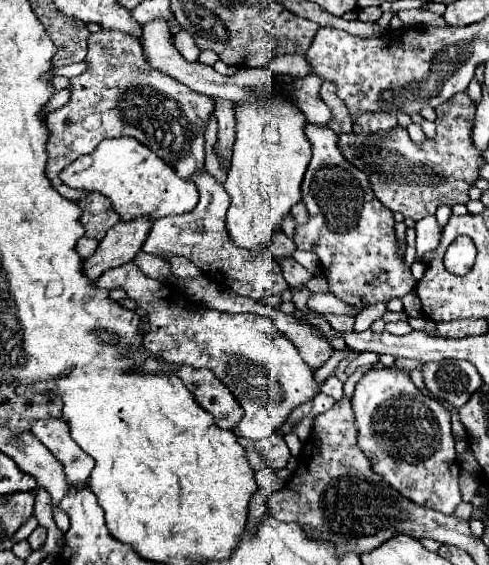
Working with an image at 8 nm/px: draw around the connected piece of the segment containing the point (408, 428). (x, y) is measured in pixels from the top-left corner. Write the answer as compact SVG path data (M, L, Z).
M397 367L367 373L357 383L351 403L359 427L359 445L375 473L383 475L393 489L413 503L451 515L461 503L451 413L433 397L423 395L413 385L409 371Z

